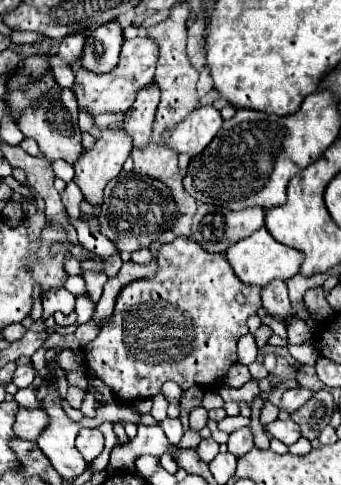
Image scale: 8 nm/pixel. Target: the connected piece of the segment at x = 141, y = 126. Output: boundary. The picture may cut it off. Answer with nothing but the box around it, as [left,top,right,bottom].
[125,86,159,148]

